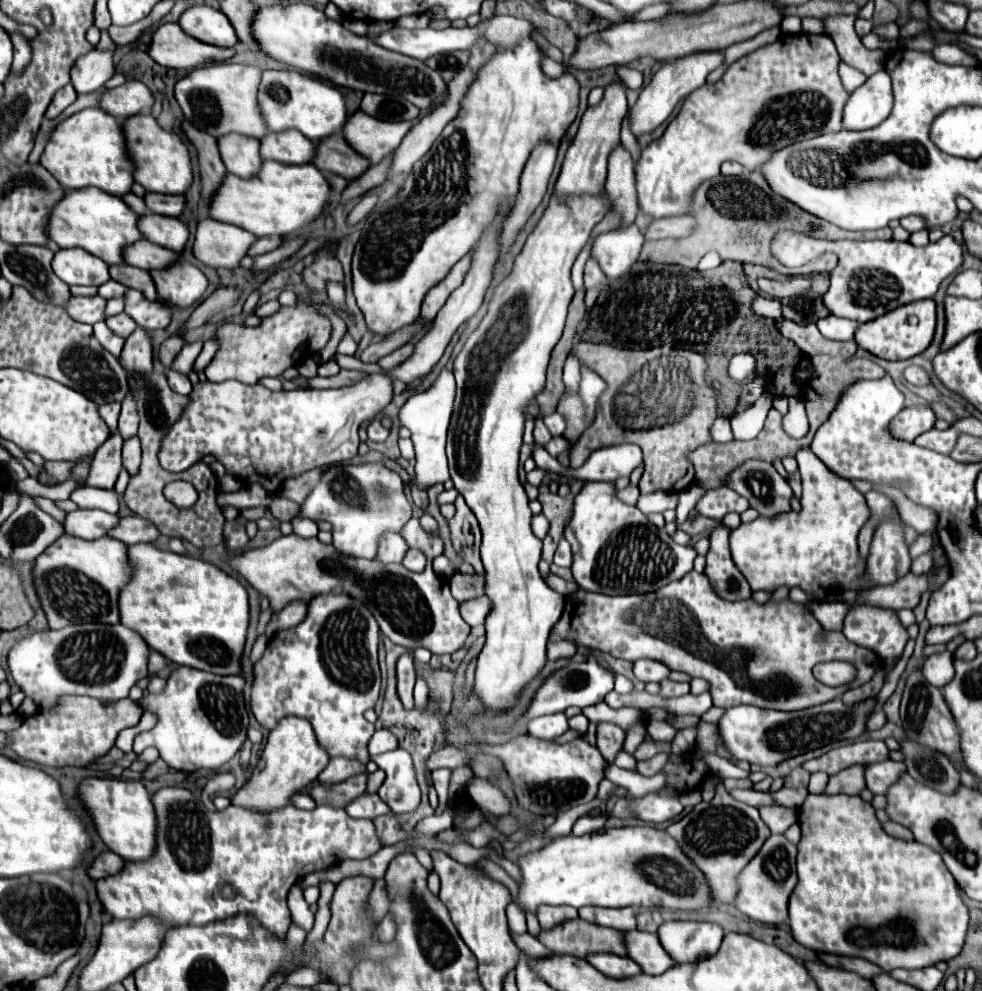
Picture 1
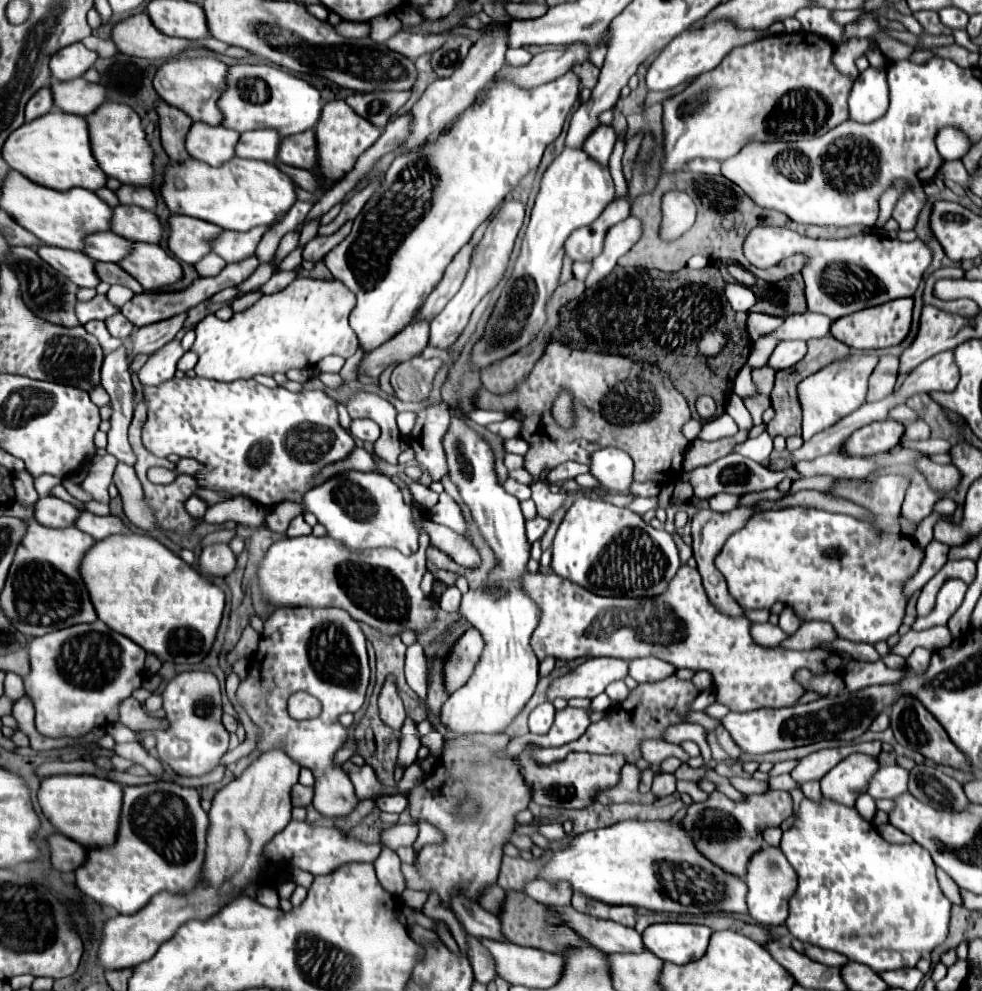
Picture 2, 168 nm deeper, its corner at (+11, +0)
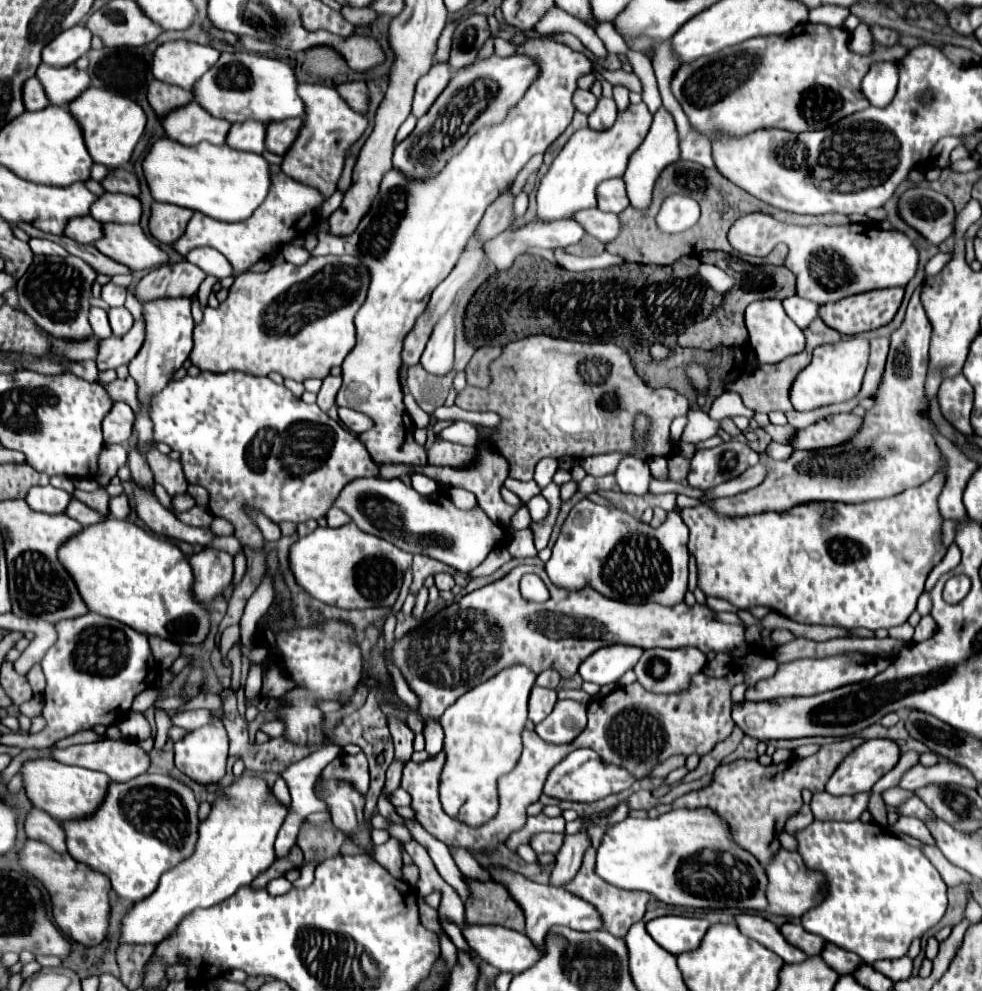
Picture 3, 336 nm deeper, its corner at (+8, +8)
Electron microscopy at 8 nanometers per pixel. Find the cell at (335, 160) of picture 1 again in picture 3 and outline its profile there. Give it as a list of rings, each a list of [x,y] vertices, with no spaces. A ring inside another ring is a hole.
[[[302,117],[268,123],[266,125],[266,149],[276,155],[284,155],[290,149],[292,141],[296,139],[296,133],[300,131],[300,127],[302,127]]]

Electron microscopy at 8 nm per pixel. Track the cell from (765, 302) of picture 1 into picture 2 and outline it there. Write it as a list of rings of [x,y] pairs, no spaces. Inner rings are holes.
[[[729,283],[725,287],[725,295],[727,295],[727,299],[735,311],[751,311],[751,307],[757,303],[755,293],[745,285]]]

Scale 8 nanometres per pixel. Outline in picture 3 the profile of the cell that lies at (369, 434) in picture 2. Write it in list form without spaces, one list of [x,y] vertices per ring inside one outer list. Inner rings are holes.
[[[338,409],[338,415],[340,415],[340,421],[344,423],[344,427],[348,429],[348,431],[352,431],[352,433],[364,433],[364,431],[368,431],[368,427],[372,427],[372,421],[370,419],[366,419],[366,415],[360,415],[360,413],[356,413],[356,411],[352,411],[352,409]]]

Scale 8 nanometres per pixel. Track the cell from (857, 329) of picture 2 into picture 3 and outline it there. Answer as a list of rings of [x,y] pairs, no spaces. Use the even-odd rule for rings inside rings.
[[[892,287],[892,289],[876,289],[876,291],[866,291],[860,295],[852,295],[850,299],[840,299],[836,303],[826,303],[820,307],[818,315],[820,319],[836,329],[842,335],[856,335],[862,331],[870,331],[876,329],[880,325],[886,325],[888,321],[892,321],[892,317],[896,315],[900,303],[904,297],[904,289],[902,287]]]

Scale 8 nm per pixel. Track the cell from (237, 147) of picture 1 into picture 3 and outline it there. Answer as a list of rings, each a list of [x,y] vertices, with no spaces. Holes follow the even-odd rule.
[[[196,101],[168,111],[160,117],[160,123],[166,137],[182,145],[198,145],[200,141],[222,145],[230,127],[226,119],[208,115],[208,111],[204,111]]]

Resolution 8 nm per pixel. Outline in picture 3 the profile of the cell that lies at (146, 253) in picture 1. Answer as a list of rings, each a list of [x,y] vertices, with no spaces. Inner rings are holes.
[[[84,215],[78,219],[68,219],[68,223],[64,227],[66,237],[70,237],[78,243],[84,243],[84,245],[90,245],[96,239],[100,239],[100,233],[102,233],[102,225],[96,219],[92,219],[90,215]]]

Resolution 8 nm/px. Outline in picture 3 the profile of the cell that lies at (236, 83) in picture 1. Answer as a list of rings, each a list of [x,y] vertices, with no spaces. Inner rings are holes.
[[[168,41],[158,45],[152,57],[152,73],[158,81],[192,89],[196,79],[208,71],[220,57],[220,51],[194,41]]]

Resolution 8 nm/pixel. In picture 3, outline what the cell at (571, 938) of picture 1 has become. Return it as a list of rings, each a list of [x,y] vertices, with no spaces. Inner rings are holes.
[[[466,877],[466,885],[470,893],[468,903],[464,905],[466,909],[464,915],[468,925],[492,923],[492,925],[524,931],[524,913],[500,883],[494,881],[484,883]]]

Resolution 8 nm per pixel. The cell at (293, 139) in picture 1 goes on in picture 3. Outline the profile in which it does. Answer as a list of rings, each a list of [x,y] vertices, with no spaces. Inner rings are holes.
[[[248,119],[248,123],[232,123],[226,143],[240,151],[262,153],[264,151],[264,135],[266,135],[266,125]]]

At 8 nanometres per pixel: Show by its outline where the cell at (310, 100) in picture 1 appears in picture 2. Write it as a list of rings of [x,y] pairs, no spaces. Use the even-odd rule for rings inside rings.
[[[235,65],[229,69],[229,77],[227,77],[225,89],[217,101],[217,107],[223,113],[221,125],[227,129],[235,129],[239,133],[251,131],[251,129],[275,129],[275,131],[279,131],[281,137],[287,137],[287,135],[295,135],[295,133],[313,129],[321,117],[323,103],[321,103],[319,91],[313,85],[309,85],[307,81],[303,81],[283,69],[271,67],[271,65]]]

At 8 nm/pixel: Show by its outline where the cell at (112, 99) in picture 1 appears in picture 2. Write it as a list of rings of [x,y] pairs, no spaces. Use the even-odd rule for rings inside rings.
[[[83,77],[65,83],[53,81],[51,91],[55,95],[55,107],[81,117],[93,115],[103,103],[107,103],[107,87],[101,83],[89,83]]]

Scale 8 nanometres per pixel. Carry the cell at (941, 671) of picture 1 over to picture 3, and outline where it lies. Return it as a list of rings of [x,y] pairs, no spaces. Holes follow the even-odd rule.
[[[926,615],[920,619],[920,623],[916,625],[916,633],[914,633],[914,641],[924,641],[930,639],[936,633],[936,621],[932,619],[932,615]]]

